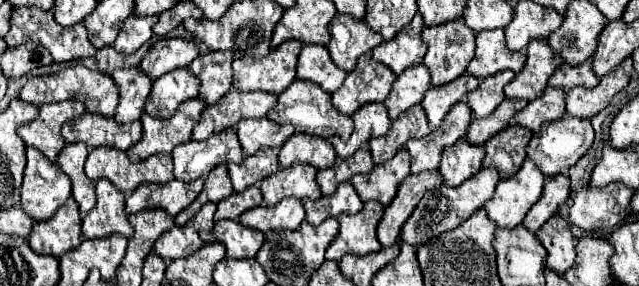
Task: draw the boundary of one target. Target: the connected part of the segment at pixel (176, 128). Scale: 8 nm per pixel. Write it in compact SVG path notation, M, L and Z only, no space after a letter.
M199 98L183 102L177 112L167 120L151 118L149 114L141 116L143 136L133 150L127 150L131 162L141 162L157 152L171 152L175 146L189 142L193 126L199 122L199 114L207 104Z

